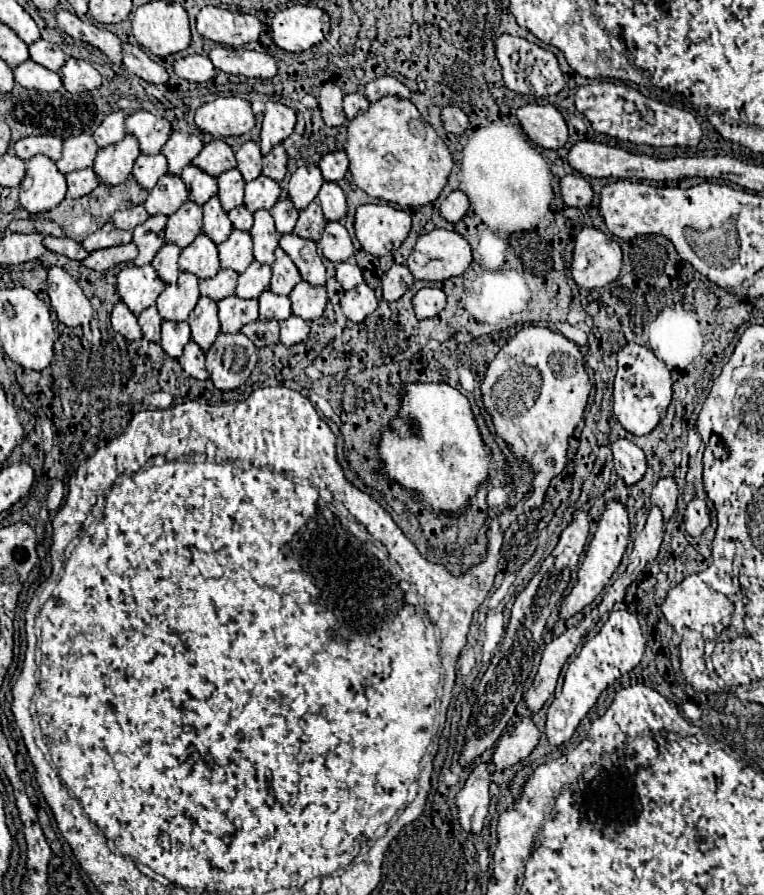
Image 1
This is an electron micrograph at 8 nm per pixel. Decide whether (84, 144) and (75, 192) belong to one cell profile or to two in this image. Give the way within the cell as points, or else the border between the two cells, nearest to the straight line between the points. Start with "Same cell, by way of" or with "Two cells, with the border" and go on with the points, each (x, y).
Two cells, with the border (66, 175), (70, 172), (75, 172), (76, 170), (83, 170), (84, 168), (93, 167)

